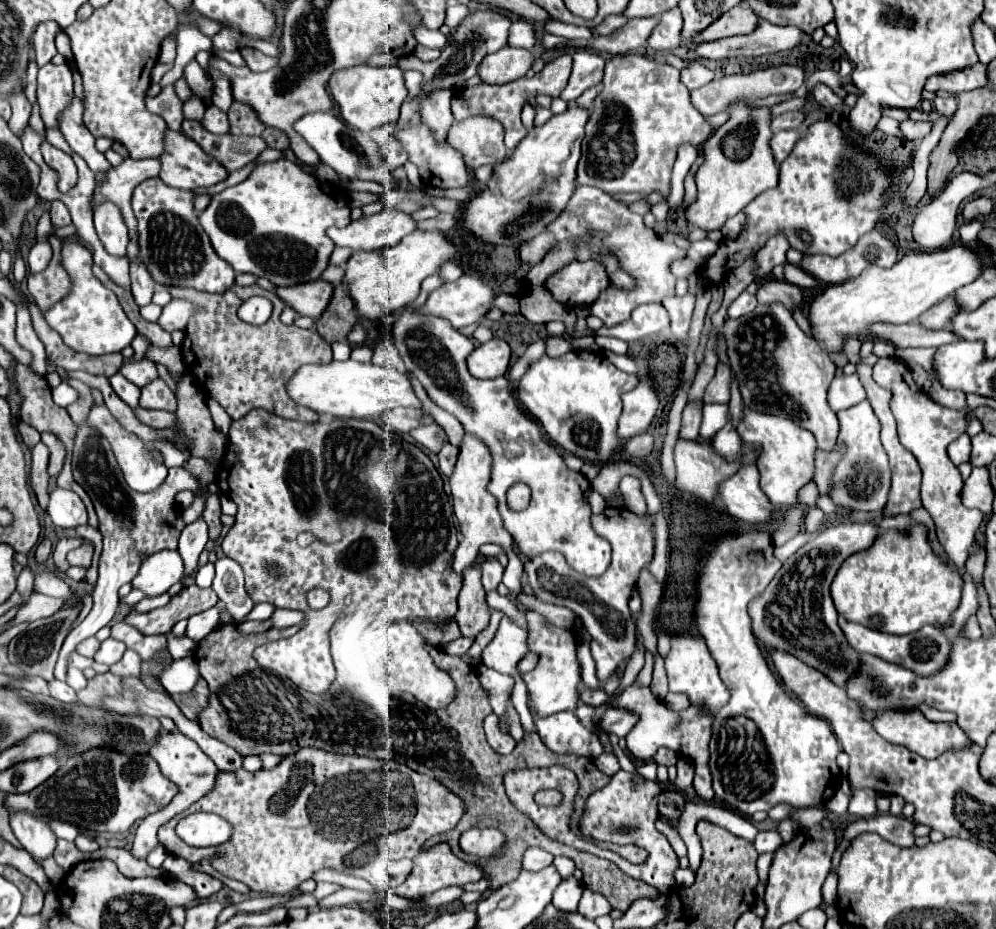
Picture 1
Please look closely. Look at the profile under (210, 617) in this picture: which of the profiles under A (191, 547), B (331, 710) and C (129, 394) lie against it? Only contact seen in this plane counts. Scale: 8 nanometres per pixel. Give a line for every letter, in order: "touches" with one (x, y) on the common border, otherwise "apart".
A: apart
B: touches (212, 629)
C: apart

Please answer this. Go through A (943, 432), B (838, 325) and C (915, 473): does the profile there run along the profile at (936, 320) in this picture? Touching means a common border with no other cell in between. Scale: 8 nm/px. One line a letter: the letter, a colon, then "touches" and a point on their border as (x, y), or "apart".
A: apart
B: touches (931, 307)
C: apart

